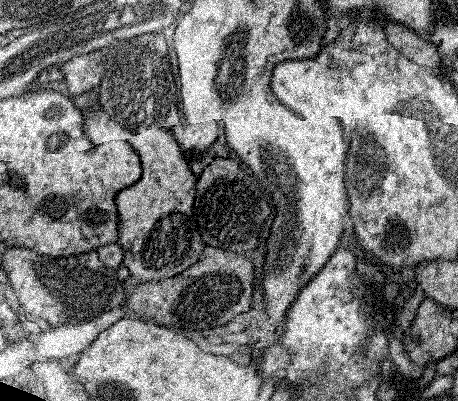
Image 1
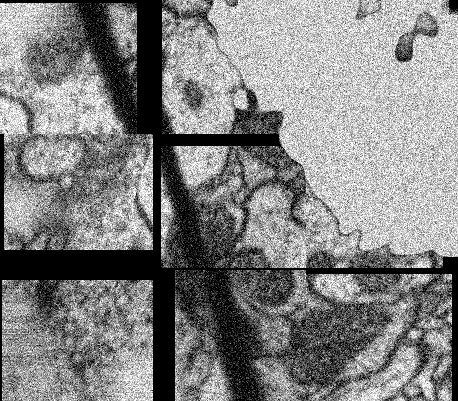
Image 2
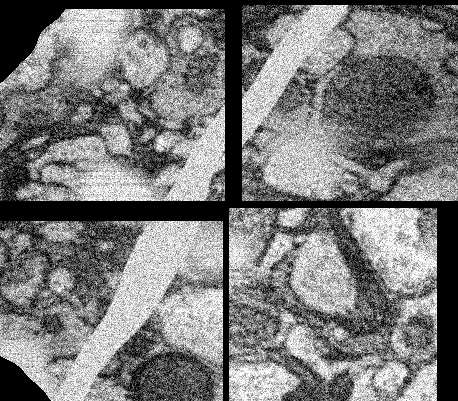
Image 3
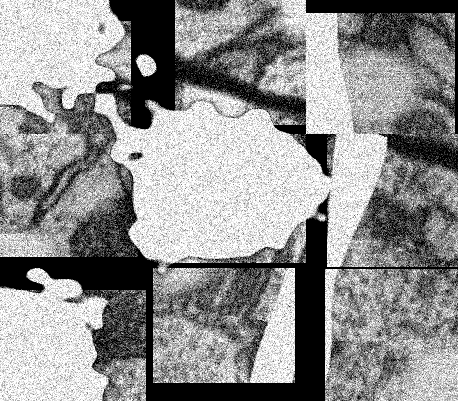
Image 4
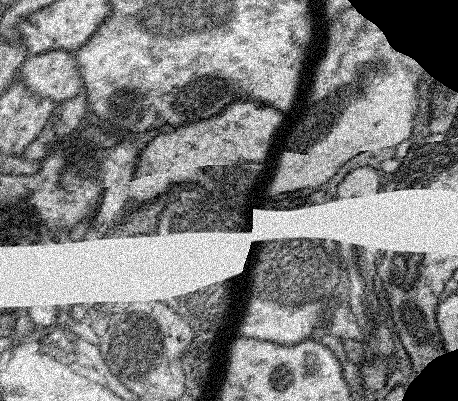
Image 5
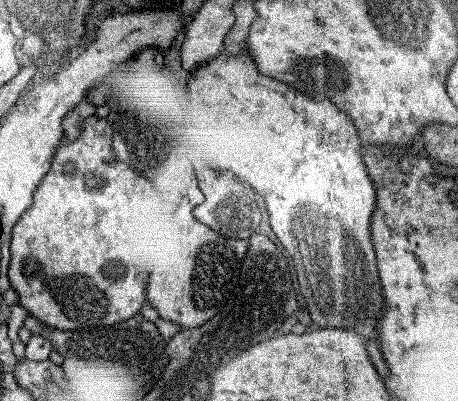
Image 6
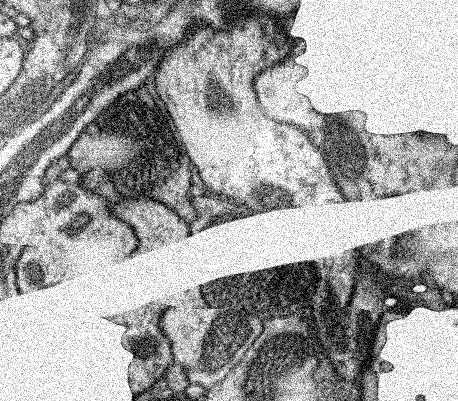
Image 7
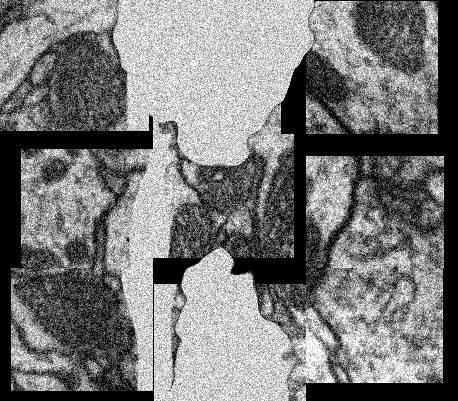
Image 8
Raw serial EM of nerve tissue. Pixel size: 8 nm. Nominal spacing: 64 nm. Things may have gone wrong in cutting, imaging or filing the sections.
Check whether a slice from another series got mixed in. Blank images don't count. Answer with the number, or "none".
3

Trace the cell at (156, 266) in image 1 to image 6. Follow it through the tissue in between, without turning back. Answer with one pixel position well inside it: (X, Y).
(193, 273)

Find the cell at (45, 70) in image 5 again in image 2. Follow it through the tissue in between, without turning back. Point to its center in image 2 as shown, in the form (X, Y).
(43, 160)

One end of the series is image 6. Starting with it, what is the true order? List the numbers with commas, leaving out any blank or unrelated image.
6, 4, 8, 2, 7, 1, 5

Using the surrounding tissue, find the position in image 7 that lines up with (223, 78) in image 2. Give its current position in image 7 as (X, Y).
(192, 109)

